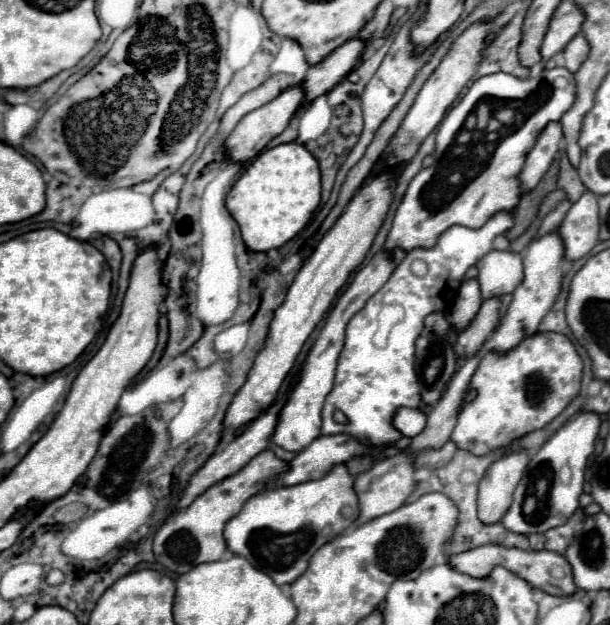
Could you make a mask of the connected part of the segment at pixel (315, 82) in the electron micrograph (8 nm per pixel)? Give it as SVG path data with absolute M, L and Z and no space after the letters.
M361 37L349 39L343 47L337 47L331 55L327 55L327 59L313 65L303 79L305 101L313 101L317 95L331 91L355 67L365 51L365 45L367 41Z

